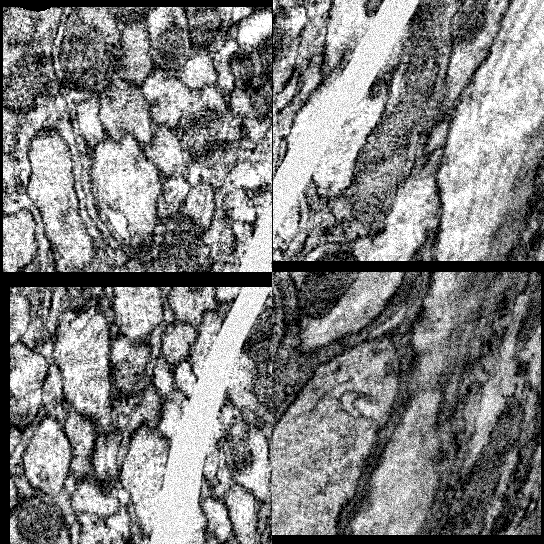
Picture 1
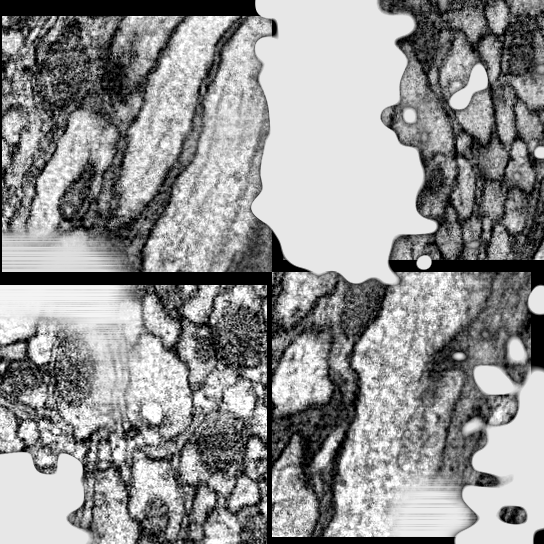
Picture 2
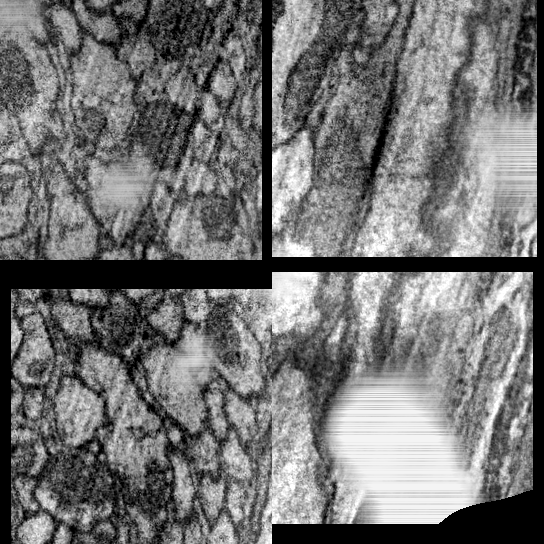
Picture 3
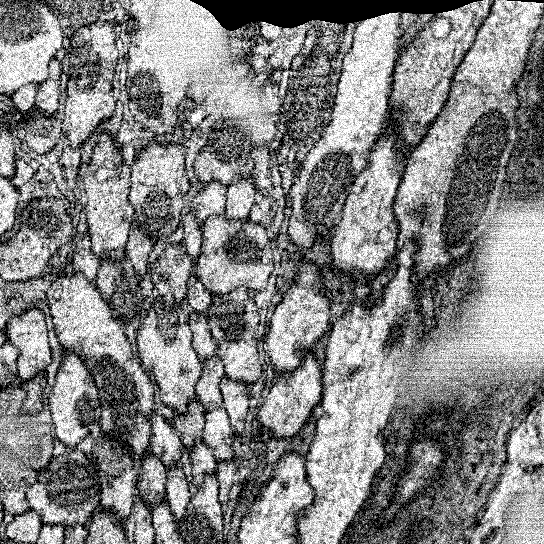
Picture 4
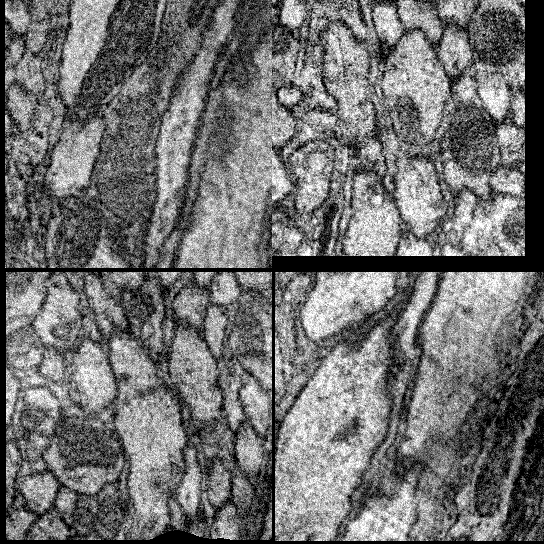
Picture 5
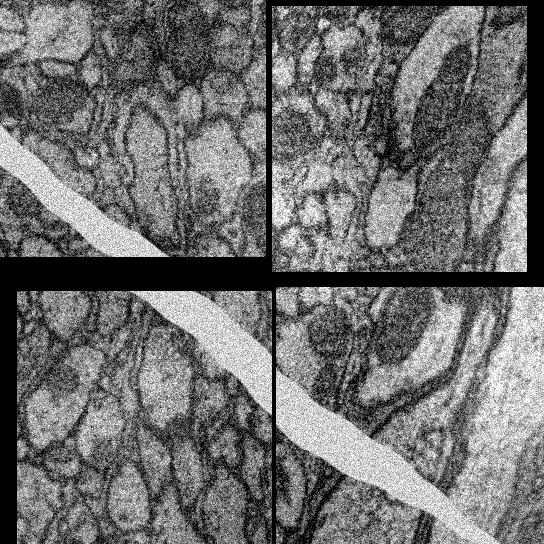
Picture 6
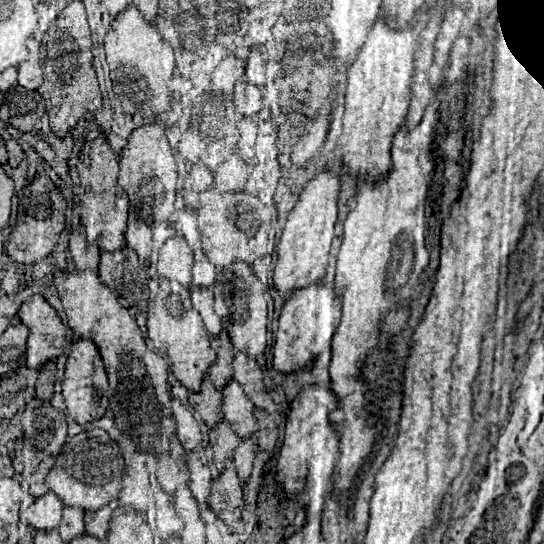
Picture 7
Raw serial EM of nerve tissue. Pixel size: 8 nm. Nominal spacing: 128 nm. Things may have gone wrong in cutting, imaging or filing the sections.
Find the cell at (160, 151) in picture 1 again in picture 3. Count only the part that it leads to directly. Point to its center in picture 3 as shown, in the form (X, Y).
(136, 48)

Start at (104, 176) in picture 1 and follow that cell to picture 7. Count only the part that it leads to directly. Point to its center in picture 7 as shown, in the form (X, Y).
(140, 64)

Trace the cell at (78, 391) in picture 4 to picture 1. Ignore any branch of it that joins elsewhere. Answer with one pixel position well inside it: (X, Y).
(47, 460)

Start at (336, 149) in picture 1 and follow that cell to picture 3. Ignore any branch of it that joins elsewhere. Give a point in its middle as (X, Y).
(288, 178)

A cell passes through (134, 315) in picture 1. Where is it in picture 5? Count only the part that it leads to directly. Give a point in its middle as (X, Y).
(418, 193)

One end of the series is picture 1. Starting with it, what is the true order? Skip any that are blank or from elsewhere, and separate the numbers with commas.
1, 6, 5, 3, 2, 7, 4

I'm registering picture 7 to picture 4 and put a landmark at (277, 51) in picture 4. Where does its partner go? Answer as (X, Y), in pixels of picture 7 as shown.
(255, 9)

